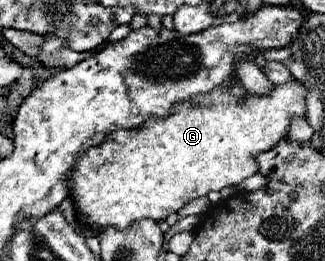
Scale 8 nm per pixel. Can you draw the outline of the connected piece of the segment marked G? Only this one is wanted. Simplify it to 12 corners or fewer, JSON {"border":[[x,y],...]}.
{"border":[[234,79],[116,131],[70,193],[94,233],[236,187],[306,119]]}

